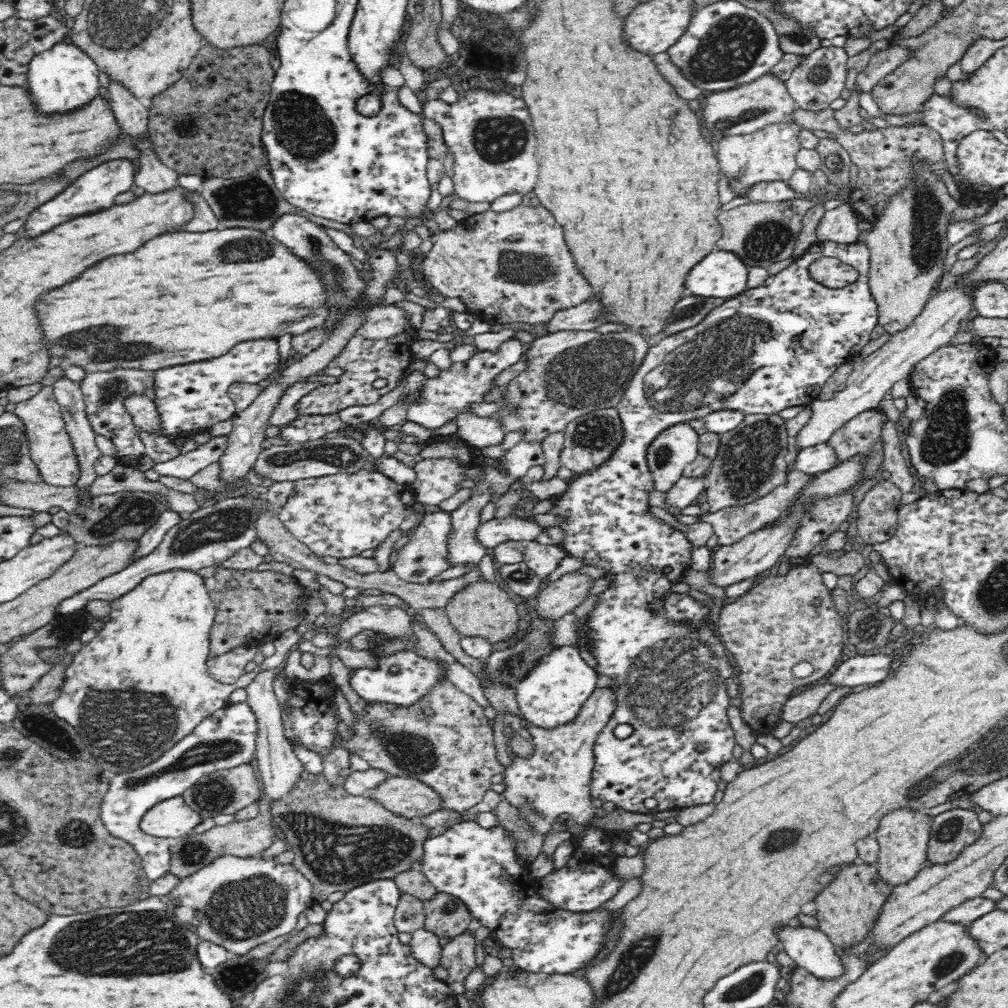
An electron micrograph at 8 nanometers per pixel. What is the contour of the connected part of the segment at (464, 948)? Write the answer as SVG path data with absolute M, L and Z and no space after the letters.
M469 932L455 936L443 946L440 966L446 968L448 978L446 978L445 982L451 986L455 995L464 994L464 982L470 972L476 968L474 948L476 948L475 937Z

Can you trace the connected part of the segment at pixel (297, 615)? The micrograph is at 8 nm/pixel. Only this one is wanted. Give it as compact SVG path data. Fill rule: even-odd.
M216 566L216 573L203 578L210 598L216 607L210 631L209 658L216 658L236 647L257 647L273 642L282 632L296 628L304 618L310 595L299 586L292 575L278 571L235 572L236 584L228 585L228 569Z

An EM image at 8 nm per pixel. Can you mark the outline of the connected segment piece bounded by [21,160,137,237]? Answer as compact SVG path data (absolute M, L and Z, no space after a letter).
M110 160L106 164L100 164L80 176L72 186L68 186L64 192L60 192L52 200L41 204L35 208L26 218L26 222L21 231L21 235L37 237L49 229L53 229L59 224L64 224L69 220L79 216L86 216L112 208L114 198L122 192L126 192L135 184L137 173L137 163L130 160Z

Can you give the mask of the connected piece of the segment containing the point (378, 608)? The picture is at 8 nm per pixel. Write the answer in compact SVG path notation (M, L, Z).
M370 604L368 608L361 608L351 619L345 620L338 634L330 636L324 632L312 631L308 637L318 646L334 646L347 642L362 630L376 630L386 636L400 636L408 638L412 643L417 643L416 634L410 623L410 613L400 608L390 608L387 604Z

